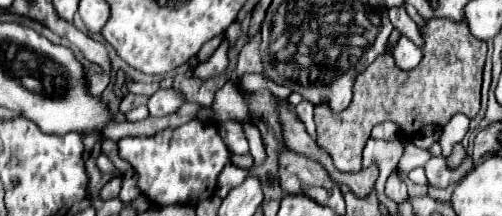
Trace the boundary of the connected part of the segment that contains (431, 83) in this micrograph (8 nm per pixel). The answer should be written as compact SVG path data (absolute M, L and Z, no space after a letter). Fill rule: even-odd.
M446 18L426 20L421 30L424 39L422 61L412 71L402 71L390 55L378 57L356 77L354 97L348 109L330 117L328 111L316 113L318 145L326 149L338 171L358 171L362 167L362 149L374 125L392 121L398 125L398 137L412 141L424 127L444 127L456 113L474 119L480 109L482 67L486 59L486 41L476 39L464 21Z

